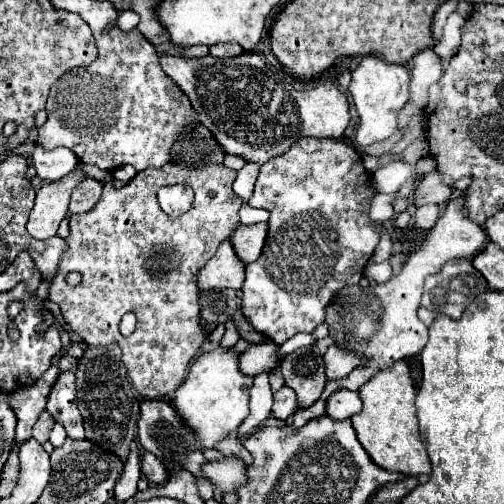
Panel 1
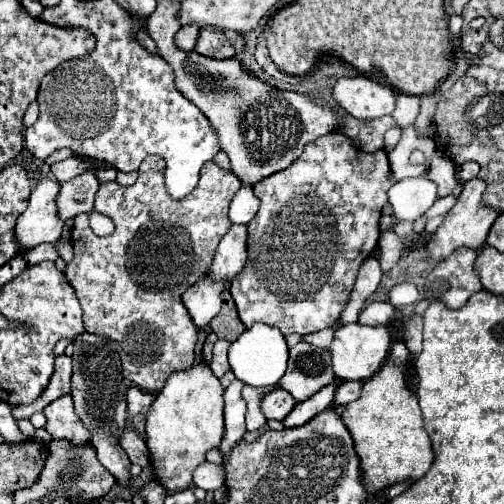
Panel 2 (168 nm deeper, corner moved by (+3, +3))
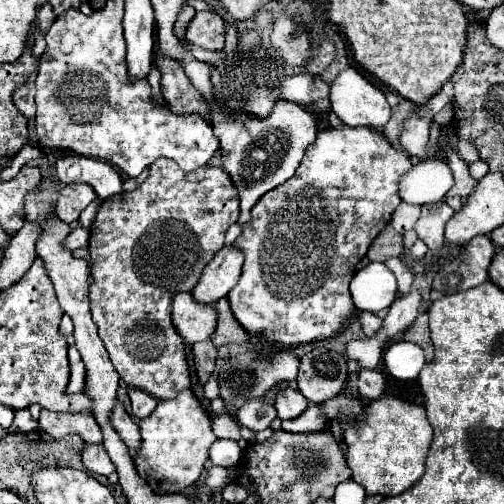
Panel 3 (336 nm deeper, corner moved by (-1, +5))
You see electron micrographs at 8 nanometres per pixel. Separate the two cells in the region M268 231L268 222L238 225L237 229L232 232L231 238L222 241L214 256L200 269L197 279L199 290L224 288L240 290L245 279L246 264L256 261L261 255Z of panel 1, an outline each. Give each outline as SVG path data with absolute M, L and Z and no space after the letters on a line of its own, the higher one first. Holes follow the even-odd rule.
M268 222L241 224L232 232L231 243L234 252L245 264L258 259L264 248L269 231Z
M231 238L220 243L216 253L204 264L198 274L199 290L241 289L246 264L236 255Z

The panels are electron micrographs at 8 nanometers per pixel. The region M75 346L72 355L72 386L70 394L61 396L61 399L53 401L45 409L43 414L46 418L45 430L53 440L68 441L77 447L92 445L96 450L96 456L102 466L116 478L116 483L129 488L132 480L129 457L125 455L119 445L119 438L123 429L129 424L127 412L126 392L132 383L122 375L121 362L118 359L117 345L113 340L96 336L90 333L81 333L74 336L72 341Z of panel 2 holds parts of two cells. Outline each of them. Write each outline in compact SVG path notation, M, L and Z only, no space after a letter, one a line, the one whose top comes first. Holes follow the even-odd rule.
M84 332L74 336L72 343L75 348L70 396L75 414L91 432L90 445L95 448L99 462L116 478L116 483L129 488L132 480L131 463L119 445L119 438L129 424L126 392L133 385L122 375L117 345L113 340Z
M70 394L53 401L43 409L43 414L46 418L44 428L53 440L68 441L77 447L90 445L91 432L75 414Z

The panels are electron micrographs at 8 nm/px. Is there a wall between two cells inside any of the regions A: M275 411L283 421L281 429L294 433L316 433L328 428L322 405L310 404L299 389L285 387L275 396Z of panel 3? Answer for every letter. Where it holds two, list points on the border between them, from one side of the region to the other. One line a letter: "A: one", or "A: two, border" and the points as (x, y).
A: two, border (310, 405), (297, 417), (287, 418), (283, 421)

